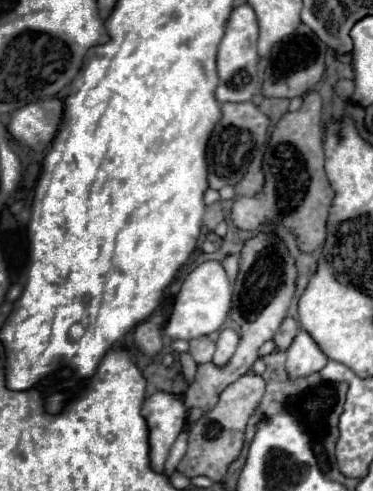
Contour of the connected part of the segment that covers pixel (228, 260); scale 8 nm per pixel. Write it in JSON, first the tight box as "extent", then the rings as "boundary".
{"extent":[221,254,239,280],"boundary":[[[227,254],[227,256],[221,260],[221,264],[223,264],[223,268],[227,270],[229,278],[233,280],[233,276],[235,276],[237,270],[239,270],[239,256],[237,256],[237,254]]]}

